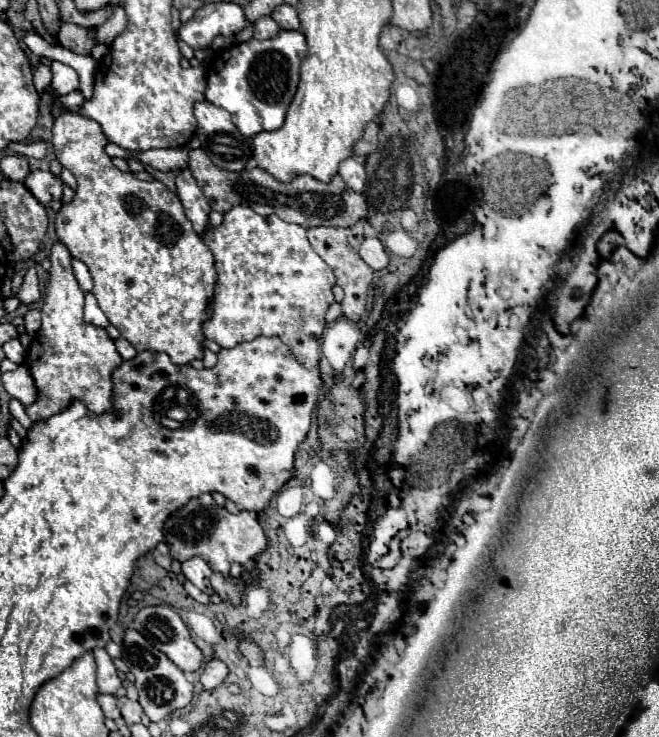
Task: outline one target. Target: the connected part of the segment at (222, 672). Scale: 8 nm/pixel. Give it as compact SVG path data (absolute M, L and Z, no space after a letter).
M213 658L213 660L205 666L205 670L203 670L203 674L201 674L201 684L203 684L203 688L205 688L205 690L215 690L215 688L219 688L219 686L225 682L227 672L229 672L227 666L225 666L221 660Z

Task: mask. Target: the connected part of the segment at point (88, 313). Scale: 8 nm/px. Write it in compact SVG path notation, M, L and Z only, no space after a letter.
M91 292L85 294L85 322L93 324L93 326L99 326L99 328L107 328L109 326L109 320L107 316L101 312L95 296Z

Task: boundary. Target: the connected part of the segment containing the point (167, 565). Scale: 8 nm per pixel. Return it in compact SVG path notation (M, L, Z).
M159 544L157 548L153 548L153 558L155 558L155 562L159 564L159 566L163 566L165 570L171 570L171 556L169 556L169 548L167 548L167 544Z

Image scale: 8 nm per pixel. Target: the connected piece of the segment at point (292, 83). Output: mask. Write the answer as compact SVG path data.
M281 30L269 40L247 40L221 52L207 70L205 98L231 112L233 124L243 136L281 128L287 106L299 84L299 66L307 42L299 30Z

